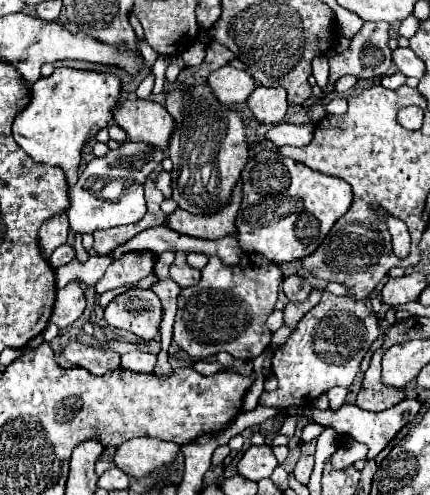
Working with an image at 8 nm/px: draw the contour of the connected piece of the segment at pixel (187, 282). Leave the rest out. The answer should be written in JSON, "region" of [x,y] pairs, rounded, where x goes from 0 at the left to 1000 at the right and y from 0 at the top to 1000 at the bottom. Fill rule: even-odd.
{"region":[[[412,511],[398,543],[393,543],[393,560],[416,576],[416,580],[444,580],[453,572],[463,572],[467,564],[467,547],[449,543],[435,535],[430,527],[430,511]]]}

